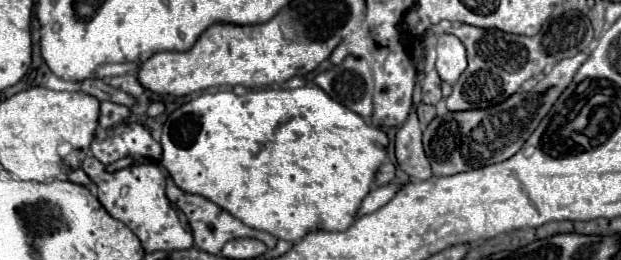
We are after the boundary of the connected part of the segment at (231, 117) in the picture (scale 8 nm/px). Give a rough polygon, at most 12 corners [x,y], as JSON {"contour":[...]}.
{"contour":[[319,86],[201,94],[159,164],[243,224],[347,230],[385,136]]}

